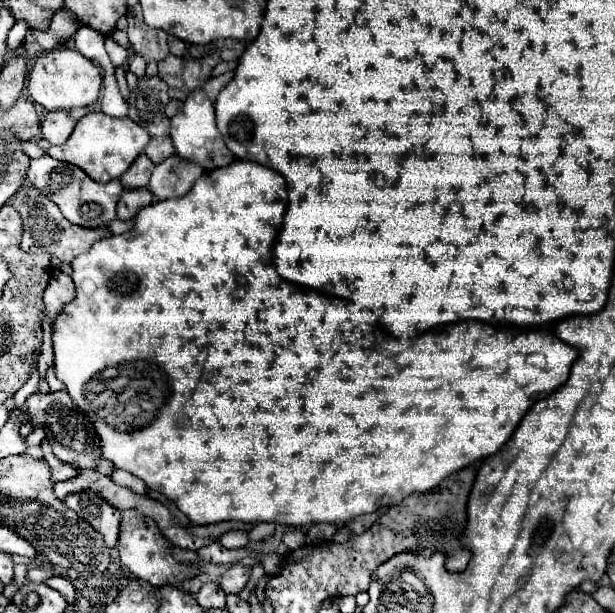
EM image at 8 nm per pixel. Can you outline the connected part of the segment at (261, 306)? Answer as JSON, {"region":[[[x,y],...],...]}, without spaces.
{"region":[[[233,161],[229,167],[221,167],[221,169],[213,169],[207,171],[205,175],[201,175],[201,179],[197,179],[197,183],[191,187],[191,191],[187,195],[183,195],[181,199],[165,199],[165,201],[157,201],[151,203],[147,207],[143,207],[135,219],[133,219],[133,229],[123,233],[123,235],[113,235],[107,239],[99,239],[93,243],[93,247],[83,253],[77,255],[71,261],[71,277],[77,289],[77,295],[71,303],[65,303],[61,313],[55,317],[53,323],[53,363],[55,363],[55,373],[57,379],[65,383],[67,393],[71,395],[73,403],[77,403],[77,407],[87,415],[87,419],[93,423],[93,429],[97,431],[97,437],[101,441],[101,455],[105,459],[109,459],[117,469],[125,469],[129,473],[133,473],[135,477],[143,479],[147,483],[149,489],[163,493],[167,499],[171,499],[179,511],[183,511],[191,523],[197,525],[209,525],[209,523],[219,523],[219,521],[243,521],[243,523],[259,523],[259,521],[269,521],[269,523],[279,523],[279,525],[313,525],[313,523],[335,523],[335,525],[347,525],[351,523],[355,517],[365,515],[365,513],[373,513],[377,507],[381,505],[393,505],[399,503],[401,499],[405,499],[407,495],[415,493],[415,491],[431,491],[433,487],[437,487],[443,479],[447,479],[449,475],[479,463],[485,457],[491,457],[495,453],[499,453],[505,443],[511,439],[513,431],[517,429],[519,421],[523,419],[523,415],[529,411],[531,403],[535,403],[537,399],[543,399],[543,395],[549,395],[553,389],[557,389],[559,385],[565,383],[565,379],[569,377],[569,369],[573,365],[573,361],[577,359],[577,349],[563,343],[561,339],[557,339],[553,335],[553,331],[545,331],[545,329],[521,329],[521,327],[503,327],[503,325],[489,325],[489,323],[481,323],[481,321],[460,321],[453,323],[445,329],[442,326],[435,329],[430,329],[421,333],[417,339],[409,339],[409,341],[397,341],[391,339],[385,331],[381,331],[381,325],[377,321],[375,315],[371,315],[369,311],[351,305],[345,299],[337,299],[335,295],[323,295],[319,291],[313,291],[309,287],[297,287],[297,283],[289,283],[285,279],[279,279],[279,275],[275,273],[275,267],[271,263],[271,247],[273,241],[281,229],[283,223],[283,213],[287,207],[287,187],[285,187],[285,179],[259,163],[253,161]]]}

